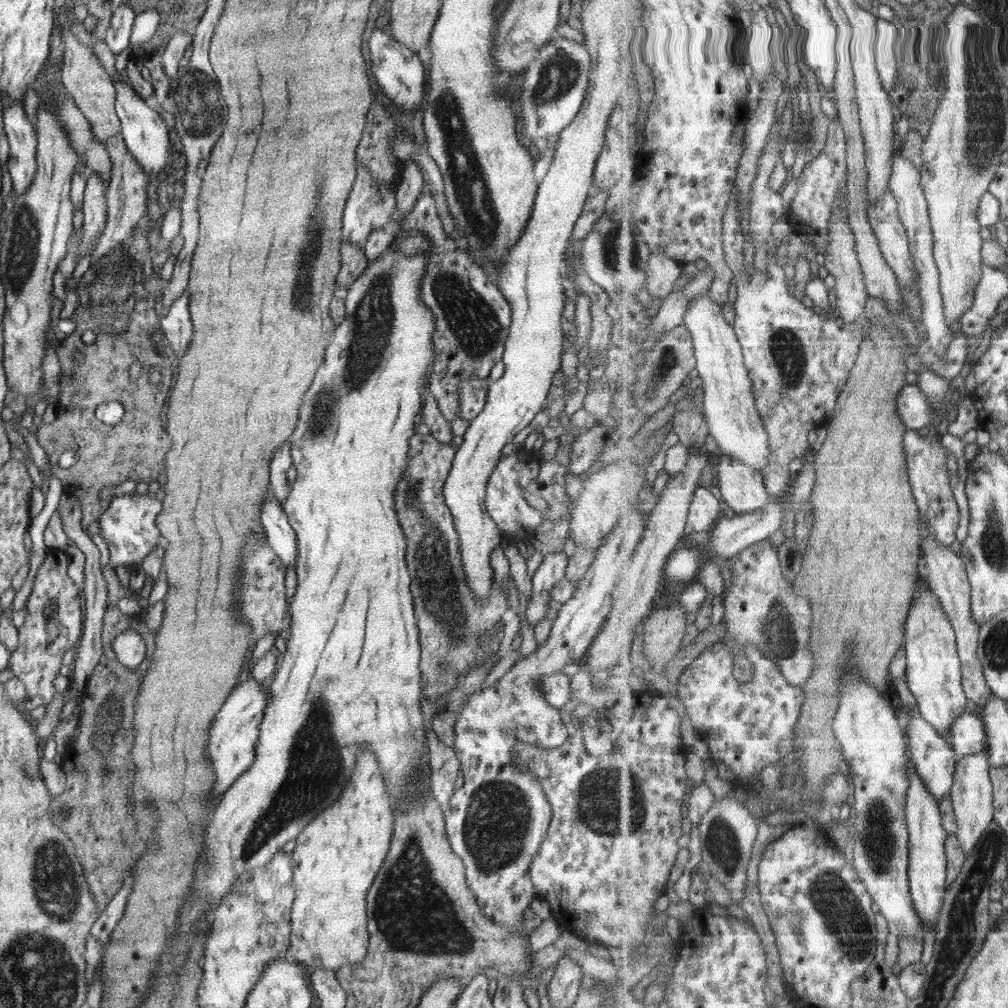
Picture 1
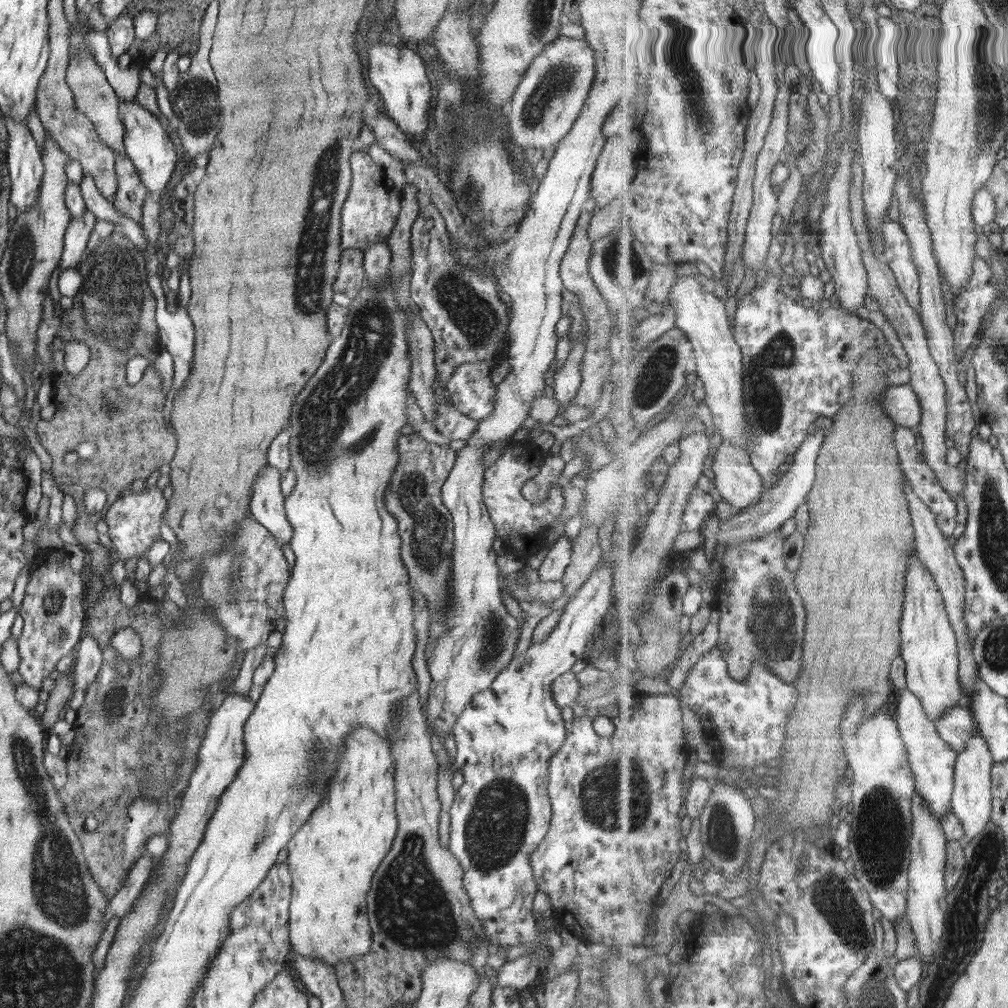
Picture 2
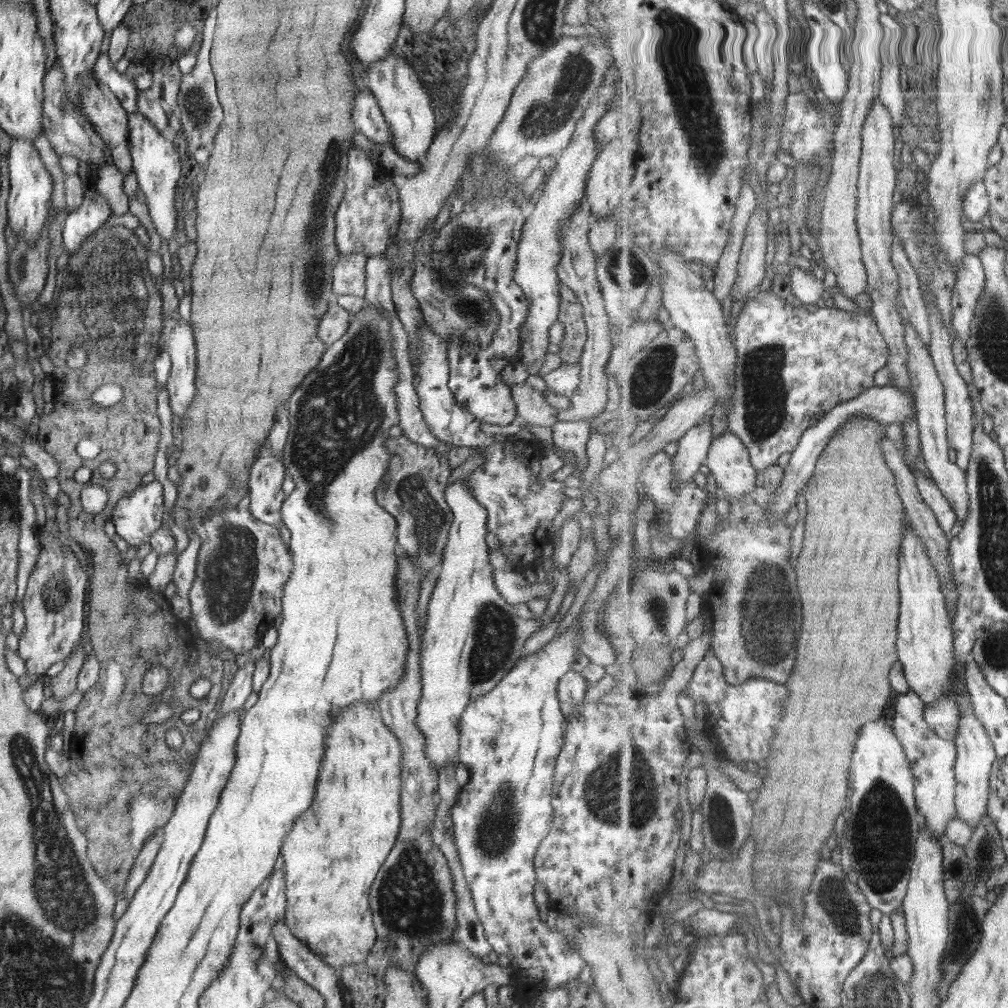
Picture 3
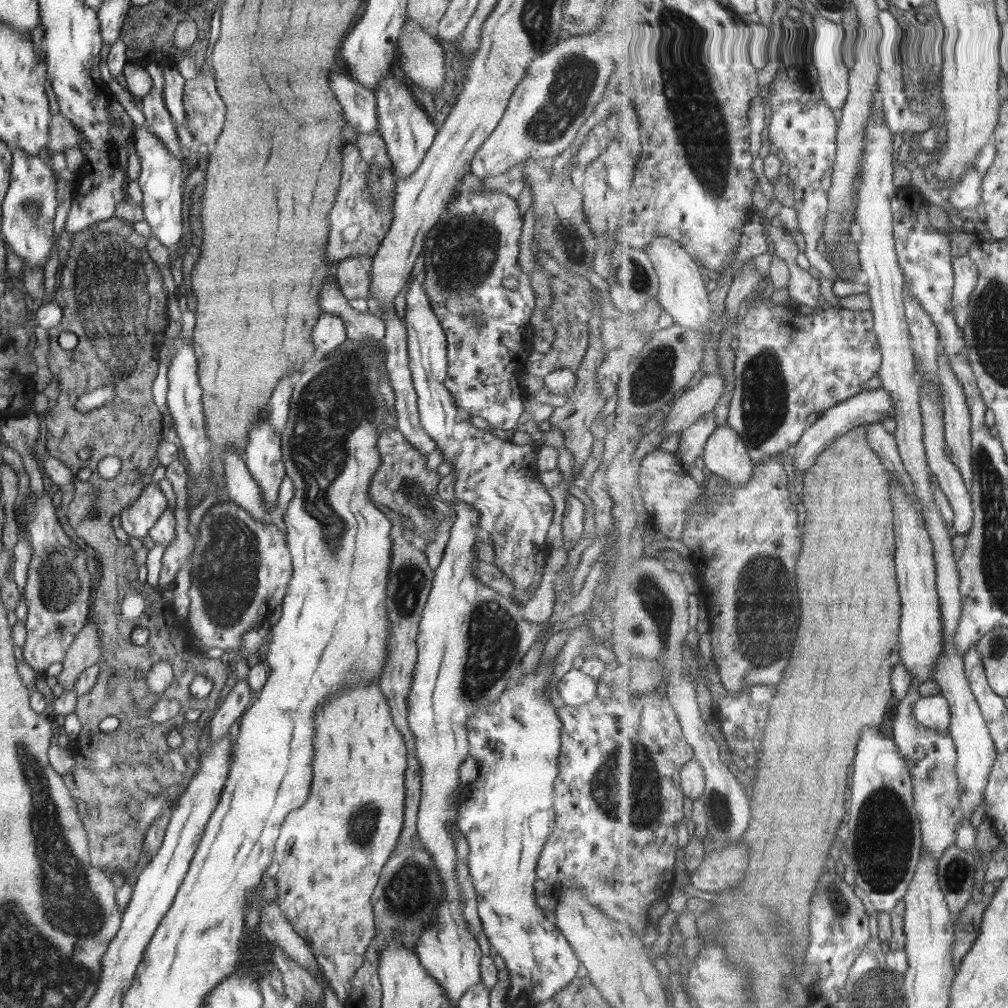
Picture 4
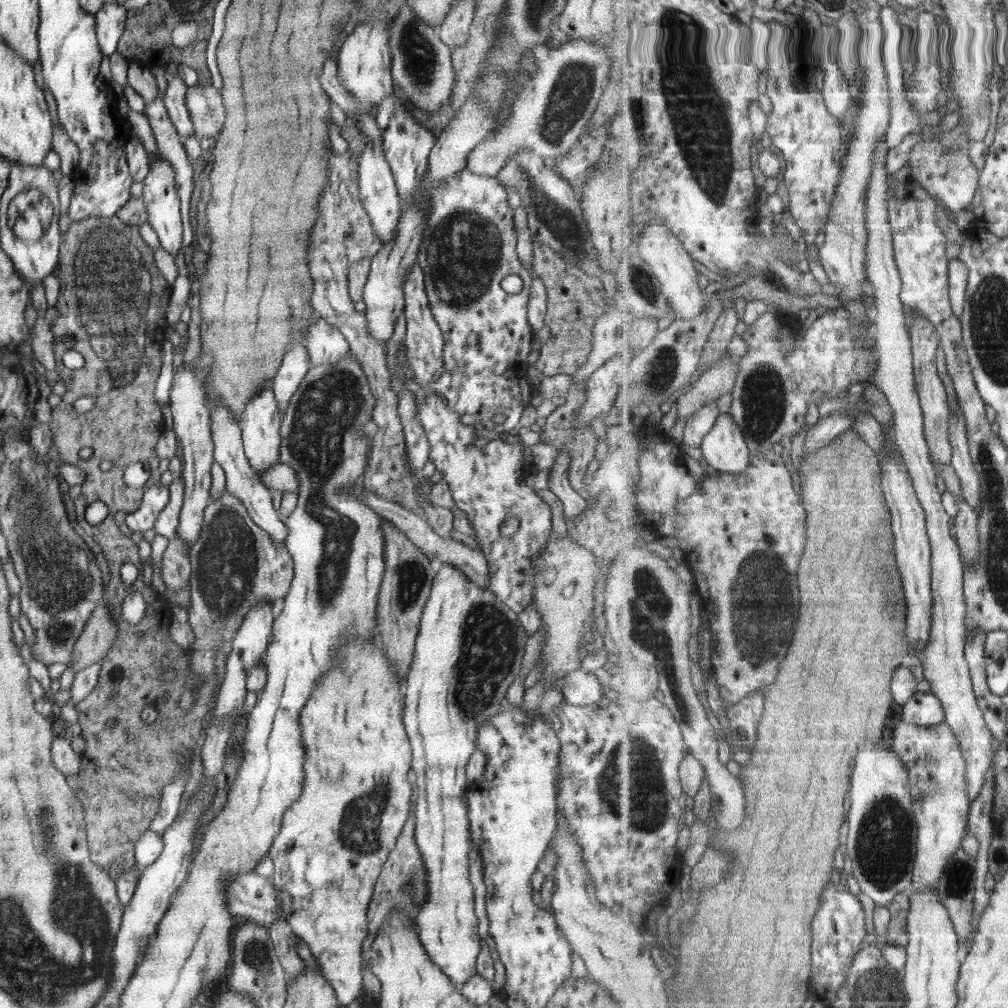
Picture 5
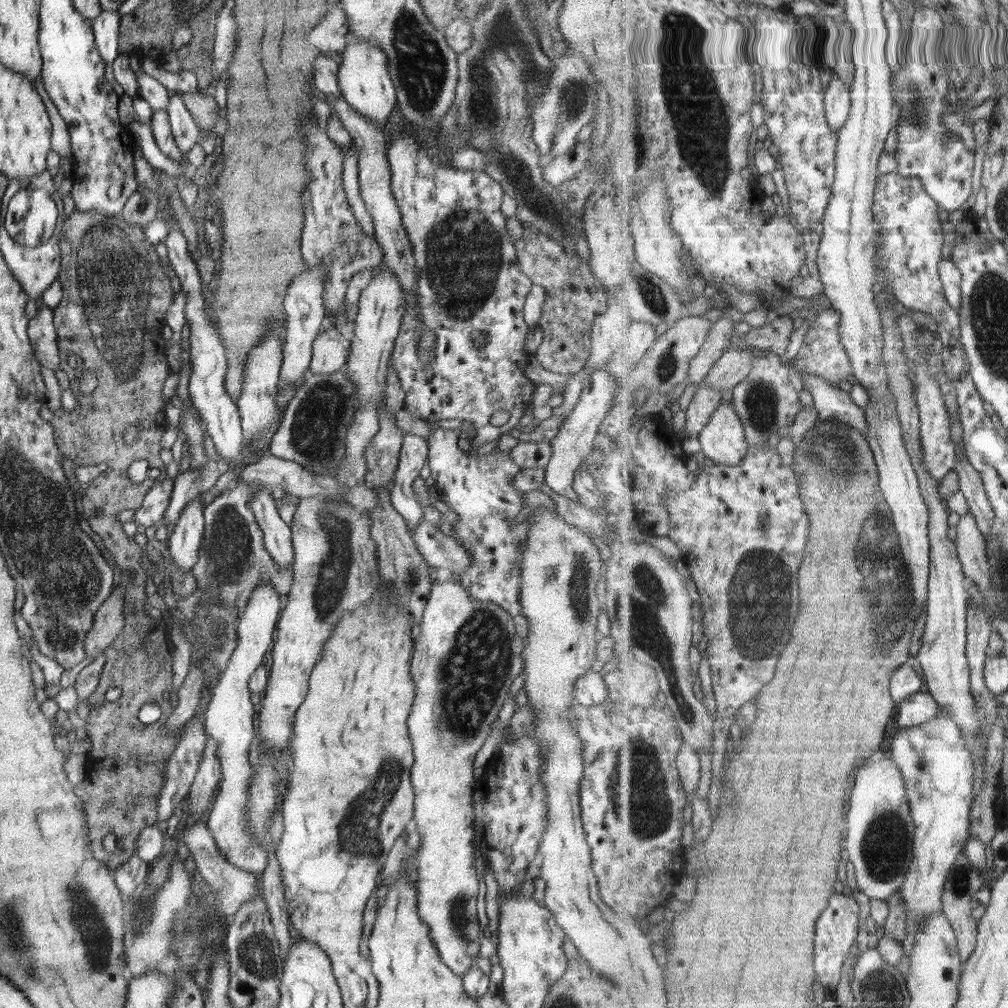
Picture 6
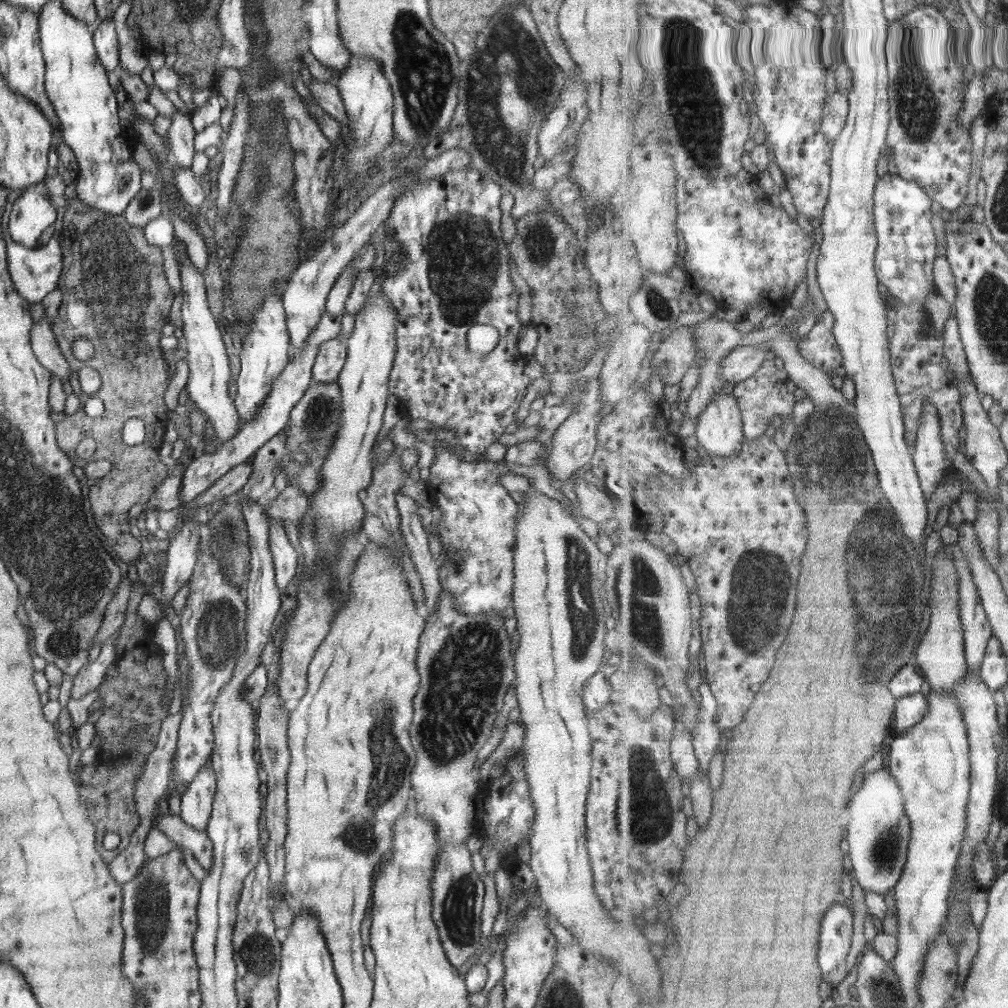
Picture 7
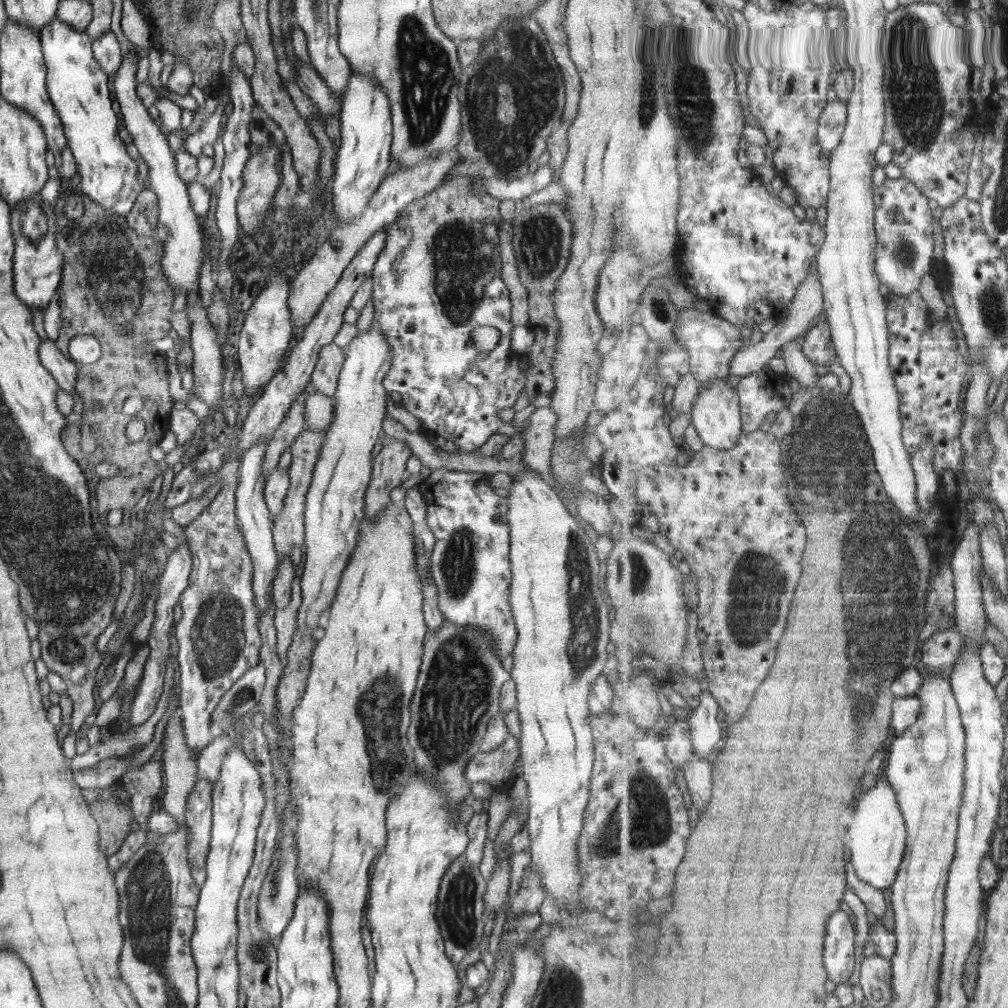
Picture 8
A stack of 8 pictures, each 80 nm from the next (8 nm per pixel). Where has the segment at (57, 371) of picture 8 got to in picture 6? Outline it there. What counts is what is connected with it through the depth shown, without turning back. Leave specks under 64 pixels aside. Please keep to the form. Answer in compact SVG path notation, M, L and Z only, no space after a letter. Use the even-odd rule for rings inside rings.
M38 296L37 304L36 316L28 321L28 338L39 364L48 370L56 371L60 369L61 356L53 323L53 310L43 303L41 296Z

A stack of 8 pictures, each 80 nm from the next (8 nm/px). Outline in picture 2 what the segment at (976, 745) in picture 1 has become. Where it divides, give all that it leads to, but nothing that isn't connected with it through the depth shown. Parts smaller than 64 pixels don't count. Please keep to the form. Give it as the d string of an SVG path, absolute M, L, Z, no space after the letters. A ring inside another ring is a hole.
M955 706L949 714L941 720L936 720L942 736L954 745L961 753L964 752L969 742L981 732L981 724L971 707Z

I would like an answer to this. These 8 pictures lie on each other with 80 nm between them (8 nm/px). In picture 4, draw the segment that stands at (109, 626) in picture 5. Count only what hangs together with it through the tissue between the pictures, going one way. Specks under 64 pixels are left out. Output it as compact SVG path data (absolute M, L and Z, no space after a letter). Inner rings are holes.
M92 619L74 638L63 658L63 669L56 677L56 682L62 684L64 692L72 691L78 675L99 661L102 652L101 641L100 631Z

